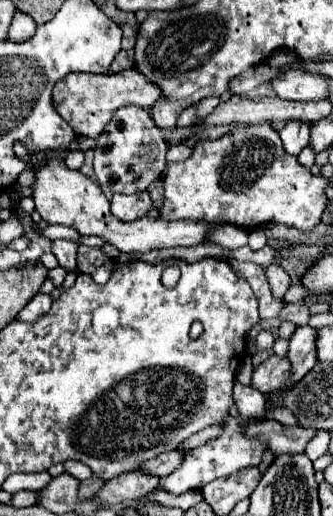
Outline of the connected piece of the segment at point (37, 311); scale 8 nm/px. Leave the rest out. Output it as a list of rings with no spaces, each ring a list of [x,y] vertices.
[[[37,293],[37,295],[25,305],[25,309],[19,311],[17,319],[19,319],[19,321],[37,321],[37,319],[41,319],[43,315],[49,313],[49,309],[51,309],[51,301],[53,301],[51,295]]]

